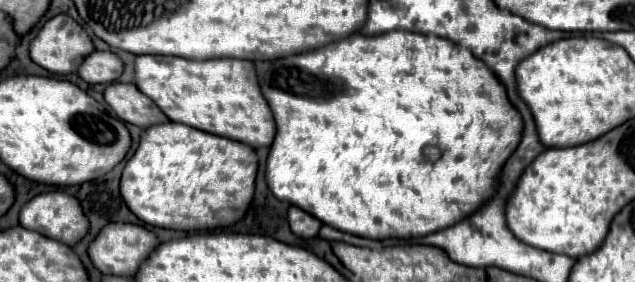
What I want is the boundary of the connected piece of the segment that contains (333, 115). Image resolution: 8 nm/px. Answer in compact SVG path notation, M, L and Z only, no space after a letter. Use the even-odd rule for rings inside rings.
M388 31L376 37L366 37L358 33L338 43L330 43L326 47L302 55L290 55L276 61L256 63L256 69L258 69L260 89L272 107L278 129L266 165L266 183L270 191L278 199L290 201L292 205L298 205L306 213L318 217L322 223L330 227L338 227L340 231L352 235L378 239L378 241L388 237L410 239L440 231L450 223L458 223L462 215L470 215L470 211L476 211L478 207L482 207L482 203L486 203L486 199L490 199L490 195L494 195L498 187L498 171L502 171L502 163L506 163L506 155L512 155L514 147L518 147L518 139L522 139L522 115L510 103L506 95L506 87L502 87L494 71L490 71L490 67L484 61L474 57L470 49L450 43L450 39L444 37L410 33L410 31ZM428 145L438 147L442 153L442 157L434 163L430 163L424 157L424 147Z

